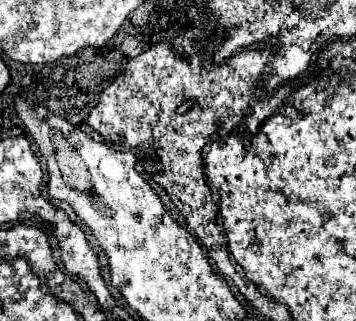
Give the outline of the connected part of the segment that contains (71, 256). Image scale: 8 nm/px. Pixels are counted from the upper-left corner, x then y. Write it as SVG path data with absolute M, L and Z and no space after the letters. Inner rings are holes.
M57 210L57 216L53 218L53 226L55 226L55 236L59 238L61 260L67 268L67 272L81 278L95 296L97 296L97 292L101 298L107 296L109 290L101 278L97 254L87 244L81 228L71 224L71 220L67 218L67 214L63 210Z

